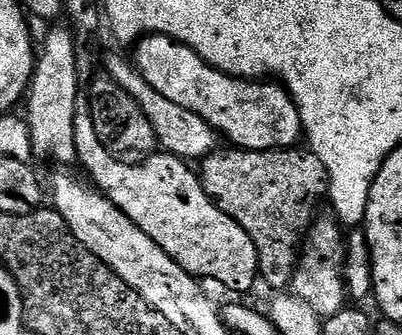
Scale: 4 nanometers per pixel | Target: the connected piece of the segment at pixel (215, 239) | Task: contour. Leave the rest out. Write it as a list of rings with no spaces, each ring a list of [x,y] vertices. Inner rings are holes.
[[[85,108],[78,109],[75,118],[75,144],[77,162],[89,173],[88,181],[105,197],[110,198],[144,234],[151,236],[151,240],[155,240],[155,244],[159,244],[159,248],[167,252],[167,256],[171,256],[171,260],[175,260],[194,278],[210,278],[229,290],[249,290],[253,285],[258,285],[257,249],[251,236],[247,236],[247,232],[239,228],[239,224],[235,224],[231,216],[224,214],[209,199],[201,186],[198,171],[194,167],[192,170],[189,167],[192,165],[186,159],[176,158],[175,155],[164,152],[153,152],[144,159],[145,170],[141,166],[132,166],[129,163],[132,161],[119,160],[118,155],[112,154],[103,144],[103,140],[95,136],[95,124]]]

